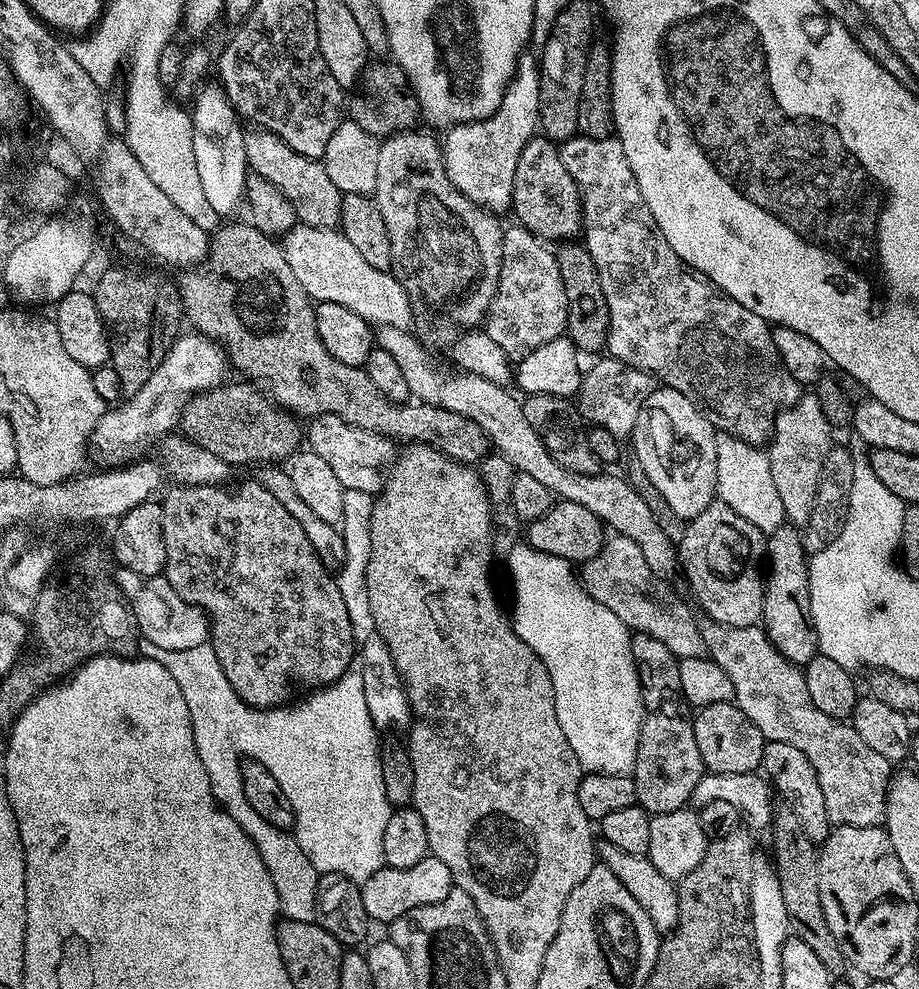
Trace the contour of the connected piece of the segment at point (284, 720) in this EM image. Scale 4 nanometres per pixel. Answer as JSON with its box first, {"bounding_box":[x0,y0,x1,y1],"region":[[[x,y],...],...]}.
{"bounding_box":[154,643,394,882],"region":[[[211,643],[199,644],[181,652],[157,648],[154,658],[162,662],[170,674],[174,674],[174,682],[182,689],[182,698],[186,698],[186,706],[190,706],[194,746],[198,750],[198,758],[202,758],[202,766],[206,766],[210,790],[216,803],[226,814],[230,814],[230,818],[234,818],[234,822],[244,820],[240,812],[248,812],[250,805],[242,790],[242,757],[257,760],[266,766],[266,770],[270,770],[278,786],[282,786],[286,798],[290,798],[290,806],[296,816],[295,838],[320,874],[337,872],[351,880],[363,882],[385,867],[382,834],[386,834],[386,822],[390,822],[394,809],[386,798],[386,786],[382,786],[382,748],[376,745],[378,732],[368,713],[362,680],[355,671],[349,670],[339,680],[313,691],[316,693],[301,704],[253,708],[237,694],[230,682],[226,682],[226,674],[222,674],[218,654],[214,654]]]}

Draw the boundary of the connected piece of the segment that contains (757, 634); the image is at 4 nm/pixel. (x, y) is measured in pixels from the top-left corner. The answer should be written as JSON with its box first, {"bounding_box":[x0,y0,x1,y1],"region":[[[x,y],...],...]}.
{"bounding_box":[699,618,894,828],"region":[[[704,618],[699,621],[699,626],[705,653],[714,663],[722,666],[722,670],[726,670],[730,686],[734,686],[734,702],[742,710],[742,714],[746,714],[746,718],[750,718],[750,722],[754,722],[754,726],[762,730],[765,741],[790,742],[790,746],[802,750],[802,754],[810,758],[810,766],[814,766],[814,774],[818,776],[818,786],[822,786],[822,799],[826,802],[829,825],[849,824],[867,828],[883,825],[884,803],[888,797],[888,782],[894,771],[893,765],[871,746],[866,746],[866,742],[862,742],[858,730],[854,730],[851,723],[822,714],[822,710],[818,710],[818,706],[810,702],[810,690],[806,690],[803,671],[790,663],[772,645],[760,624],[731,628]]]}

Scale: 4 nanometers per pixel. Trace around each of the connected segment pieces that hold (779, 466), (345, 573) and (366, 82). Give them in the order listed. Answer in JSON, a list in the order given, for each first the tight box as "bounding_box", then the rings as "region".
[{"bounding_box":[766,394,834,526],"region":[[[801,394],[796,402],[778,413],[772,424],[772,438],[766,448],[770,458],[770,475],[774,477],[774,487],[778,490],[778,498],[782,498],[782,510],[787,523],[793,526],[807,524],[810,510],[814,510],[814,498],[822,474],[822,462],[829,450],[834,447],[832,435],[834,435],[834,429],[826,422],[826,414],[822,414],[822,405],[815,394]]]},{"bounding_box":[333,488,375,643],"region":[[[345,488],[342,496],[342,516],[338,525],[343,534],[343,562],[335,571],[333,580],[338,586],[342,602],[346,605],[347,617],[350,618],[351,632],[357,643],[368,641],[375,635],[374,618],[370,609],[370,594],[366,587],[366,568],[370,562],[371,537],[370,518],[373,516],[375,497],[373,493]]]},{"bounding_box":[346,62,421,138],"region":[[[372,62],[365,67],[358,87],[347,101],[346,112],[356,125],[361,126],[362,130],[366,130],[371,136],[386,138],[398,131],[413,129],[417,125],[416,120],[421,119],[421,114],[420,104],[416,101],[416,91],[404,71],[395,62],[380,63],[384,62]]]}]

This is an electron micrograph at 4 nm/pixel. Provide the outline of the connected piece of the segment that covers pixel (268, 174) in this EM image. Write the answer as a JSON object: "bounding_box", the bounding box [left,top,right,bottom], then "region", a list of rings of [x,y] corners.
{"bounding_box":[244,127,342,228],"region":[[[253,127],[244,132],[244,149],[251,175],[266,178],[266,182],[274,182],[274,186],[286,194],[290,206],[294,206],[299,223],[319,228],[336,228],[339,225],[342,193],[338,186],[334,186],[334,182],[330,182],[330,174],[326,174],[320,160],[311,160],[290,150],[282,138],[264,128]]]}

